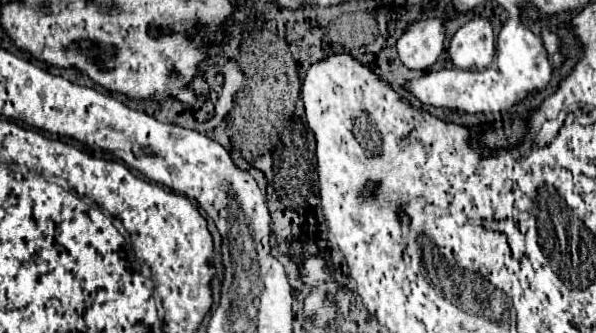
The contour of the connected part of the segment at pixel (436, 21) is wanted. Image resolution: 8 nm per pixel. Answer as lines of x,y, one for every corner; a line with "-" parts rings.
425,18
415,22
397,40
401,62
413,70
427,70
443,52
443,18

